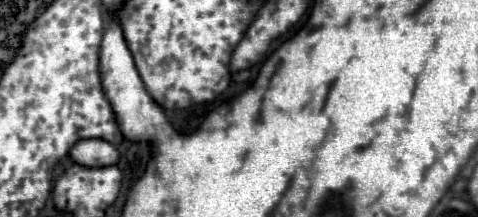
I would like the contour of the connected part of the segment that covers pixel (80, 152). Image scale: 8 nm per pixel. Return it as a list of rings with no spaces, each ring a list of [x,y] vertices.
[[[82,139],[78,141],[72,151],[70,157],[78,163],[78,165],[86,165],[86,167],[108,167],[108,165],[116,165],[120,159],[118,149],[102,139]]]

